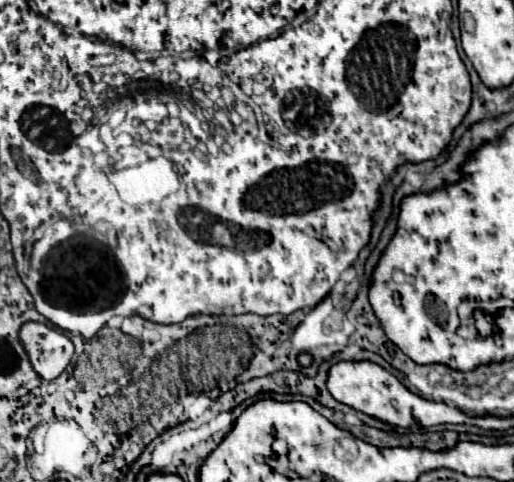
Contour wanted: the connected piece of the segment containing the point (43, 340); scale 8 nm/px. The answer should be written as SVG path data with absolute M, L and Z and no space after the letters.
M29 321L21 327L19 337L29 353L33 369L43 379L55 379L69 367L75 347L65 333L49 329L43 323Z

